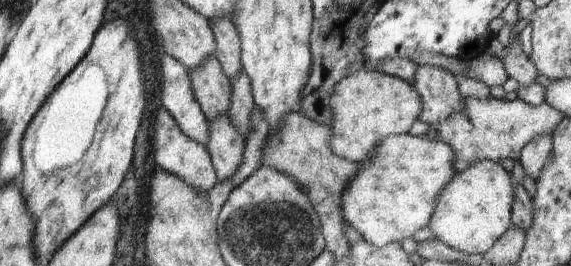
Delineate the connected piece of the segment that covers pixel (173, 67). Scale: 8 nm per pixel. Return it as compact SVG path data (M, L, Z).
M164 53L159 60L159 86L162 87L161 100L165 110L176 120L179 128L205 148L208 143L207 118L193 96L188 75L178 60Z

